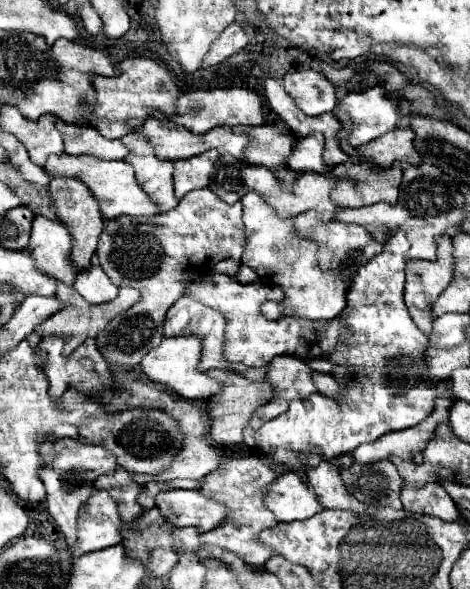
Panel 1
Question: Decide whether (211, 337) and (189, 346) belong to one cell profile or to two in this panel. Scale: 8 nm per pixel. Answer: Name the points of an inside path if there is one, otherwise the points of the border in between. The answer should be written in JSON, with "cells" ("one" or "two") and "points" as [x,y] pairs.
{"cells":"two","points":[[164,337],[177,337],[182,335],[198,336],[199,340],[202,342],[201,359],[199,360],[198,369],[200,371],[206,371]]}

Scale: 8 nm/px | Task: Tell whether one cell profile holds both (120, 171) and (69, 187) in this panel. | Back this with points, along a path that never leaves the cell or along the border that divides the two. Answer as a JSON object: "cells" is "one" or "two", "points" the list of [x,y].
{"cells":"two","points":[[52,177],[77,177],[86,183],[91,194],[94,194],[94,197],[98,199],[99,210],[102,211],[104,218]]}

